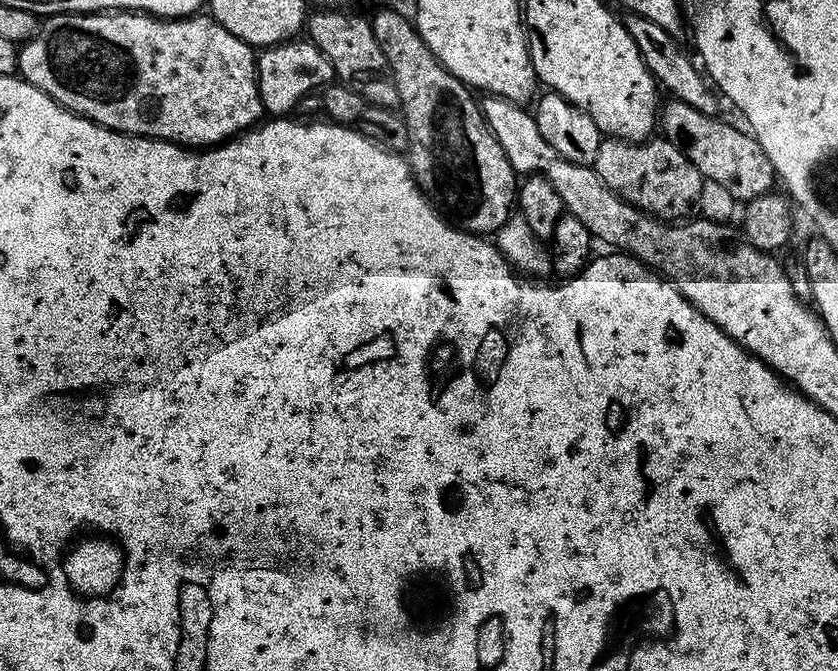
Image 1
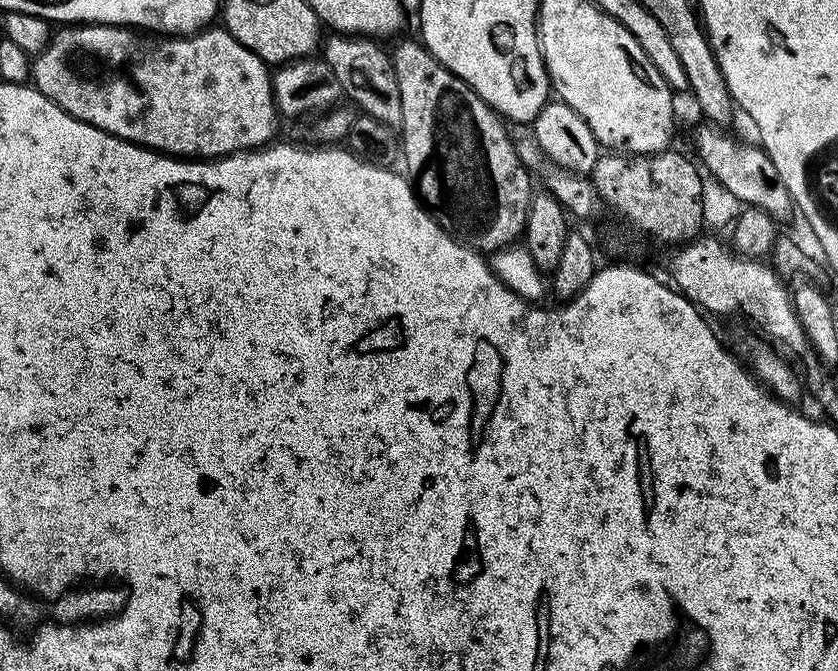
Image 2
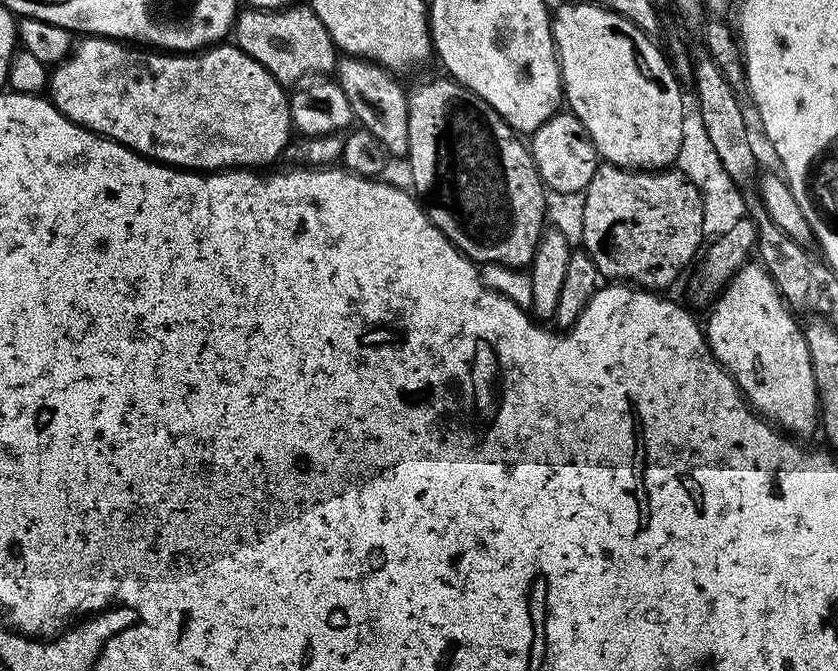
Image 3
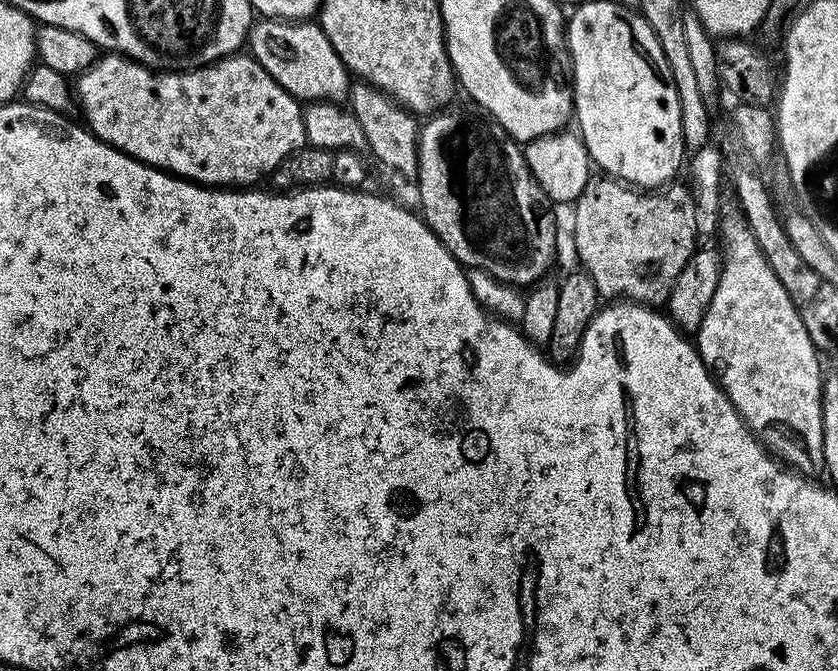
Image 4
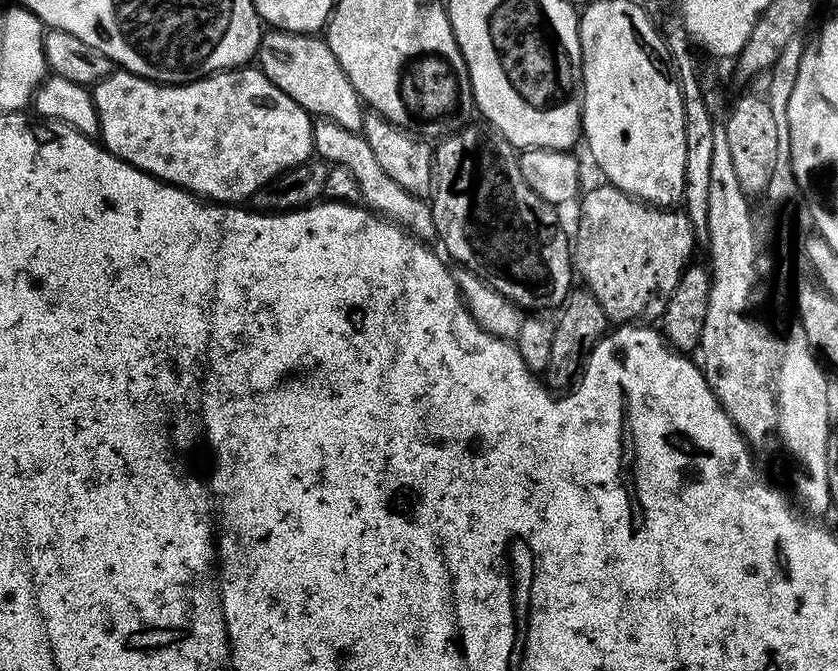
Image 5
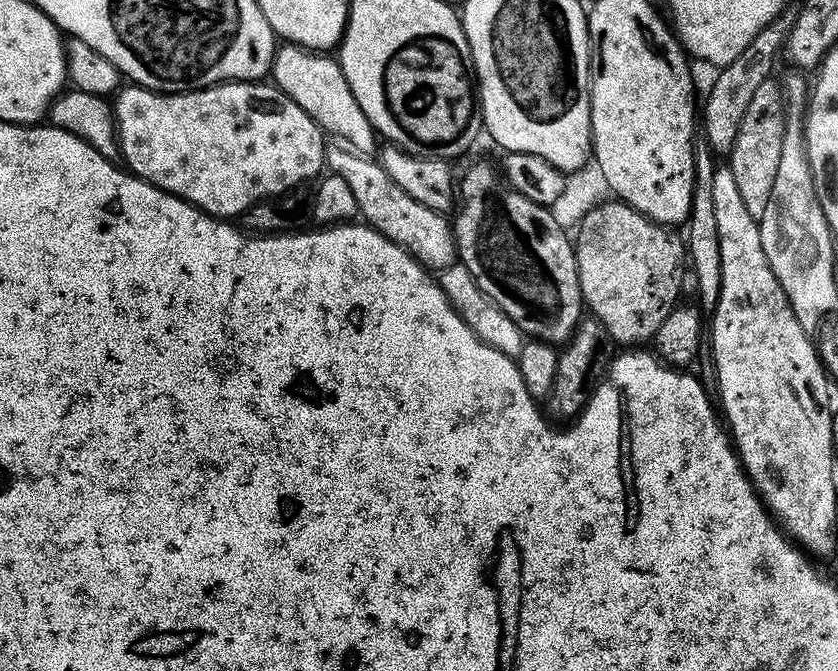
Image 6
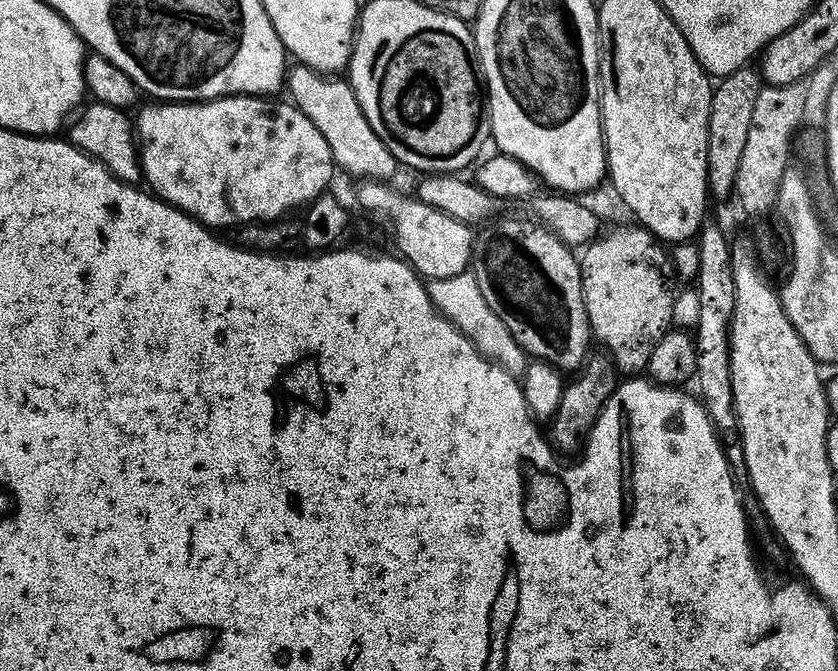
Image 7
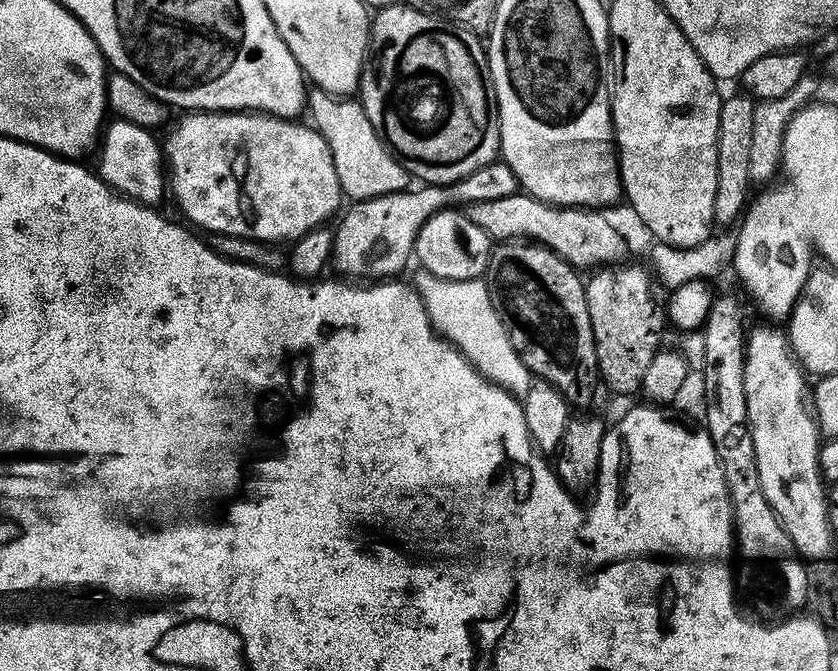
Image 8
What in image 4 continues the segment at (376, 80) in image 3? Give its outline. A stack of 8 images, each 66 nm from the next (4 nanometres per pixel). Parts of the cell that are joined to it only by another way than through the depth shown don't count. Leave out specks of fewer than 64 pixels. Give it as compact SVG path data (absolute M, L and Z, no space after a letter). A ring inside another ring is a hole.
M363 82L353 83L349 87L346 104L358 118L358 126L362 126L362 134L366 134L367 151L373 152L390 171L397 172L400 176L415 177L418 173L420 149L417 117L407 108L400 107L384 92L379 92L372 84Z

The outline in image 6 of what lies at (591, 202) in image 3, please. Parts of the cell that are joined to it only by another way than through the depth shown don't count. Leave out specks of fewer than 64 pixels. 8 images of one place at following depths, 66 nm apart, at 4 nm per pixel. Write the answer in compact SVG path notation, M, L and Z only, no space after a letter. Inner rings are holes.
M609 198L604 203L594 206L584 217L581 218L578 231L574 236L574 247L576 249L576 265L578 266L578 282L580 283L580 293L584 299L587 311L598 322L602 322L602 326L606 326L608 331L608 340L624 344L620 346L644 346L644 344L651 341L658 334L658 326L662 326L663 320L666 319L666 314L670 314L670 310L675 308L680 296L680 279L683 278L684 272L686 276L686 248L680 240L675 236L671 227L656 224L649 216L642 215L638 210L634 210L630 205L625 204L624 201L615 198Z

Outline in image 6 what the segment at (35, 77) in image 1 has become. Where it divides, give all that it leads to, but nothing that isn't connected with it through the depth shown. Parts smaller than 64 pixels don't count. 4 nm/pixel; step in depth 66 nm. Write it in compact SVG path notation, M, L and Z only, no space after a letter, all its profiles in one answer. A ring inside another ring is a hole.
M228 80L224 84L199 88L193 92L151 92L149 88L124 86L115 93L114 115L116 118L118 152L121 157L124 155L125 162L123 161L123 163L130 169L132 175L141 176L143 180L150 182L155 188L174 194L178 198L190 202L195 208L200 208L217 218L243 217L255 204L263 204L269 198L276 198L272 196L283 197L285 194L304 186L307 180L313 179L312 181L315 181L325 167L325 133L310 118L310 114L306 114L306 110L302 110L302 106L298 106L298 102L291 100L283 90L271 82Z

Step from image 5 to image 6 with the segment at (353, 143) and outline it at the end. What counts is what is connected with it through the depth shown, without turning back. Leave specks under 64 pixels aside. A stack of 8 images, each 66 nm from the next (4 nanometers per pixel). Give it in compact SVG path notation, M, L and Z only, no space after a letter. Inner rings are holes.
M347 146L336 147L340 148L325 147L324 163L331 175L346 178L363 223L377 228L429 270L443 270L457 259L456 237L445 213L435 212L430 210L430 206L414 202L414 198L410 198L402 186L397 186L394 178L390 178L390 174L386 174L386 170L371 155L354 152Z

